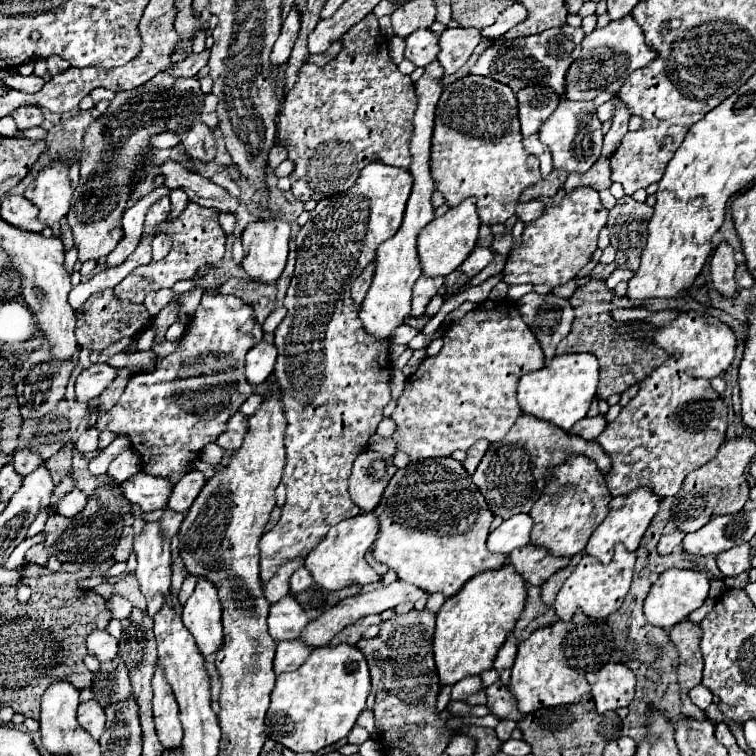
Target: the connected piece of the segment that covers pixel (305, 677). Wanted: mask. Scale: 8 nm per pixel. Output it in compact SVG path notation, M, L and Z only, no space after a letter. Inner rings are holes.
M316 647L302 667L276 677L276 687L270 695L270 709L264 719L266 735L294 753L316 753L350 733L366 705L368 693L368 663L356 647Z

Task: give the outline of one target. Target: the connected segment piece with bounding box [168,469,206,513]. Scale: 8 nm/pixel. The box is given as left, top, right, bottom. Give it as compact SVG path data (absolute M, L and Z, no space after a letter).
M196 469L188 471L176 483L176 487L172 489L172 495L168 499L168 509L186 513L190 509L190 505L194 503L194 497L200 493L200 489L202 489L204 483L206 483L206 479L204 479L204 475L200 471L196 471Z

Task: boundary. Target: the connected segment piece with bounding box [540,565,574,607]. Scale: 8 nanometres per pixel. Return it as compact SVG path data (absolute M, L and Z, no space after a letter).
M568 565L566 569L554 573L554 575L542 585L542 595L540 595L540 597L542 597L542 603L544 603L546 607L552 607L552 605L554 605L554 599L556 599L558 591L560 591L562 583L570 577L572 571L574 571L574 565Z

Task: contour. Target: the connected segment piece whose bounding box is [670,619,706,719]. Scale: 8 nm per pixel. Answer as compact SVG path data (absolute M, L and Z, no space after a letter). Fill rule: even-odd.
M688 619L676 623L670 631L670 641L674 643L674 647L678 649L678 665L676 665L676 675L678 675L678 687L682 691L680 699L682 699L682 713L690 715L690 717L706 717L706 713L702 709L698 709L696 705L692 705L692 701L688 699L688 691L700 683L702 679L702 653L700 653L700 639L702 639L702 631L698 629L698 625L690 623Z

